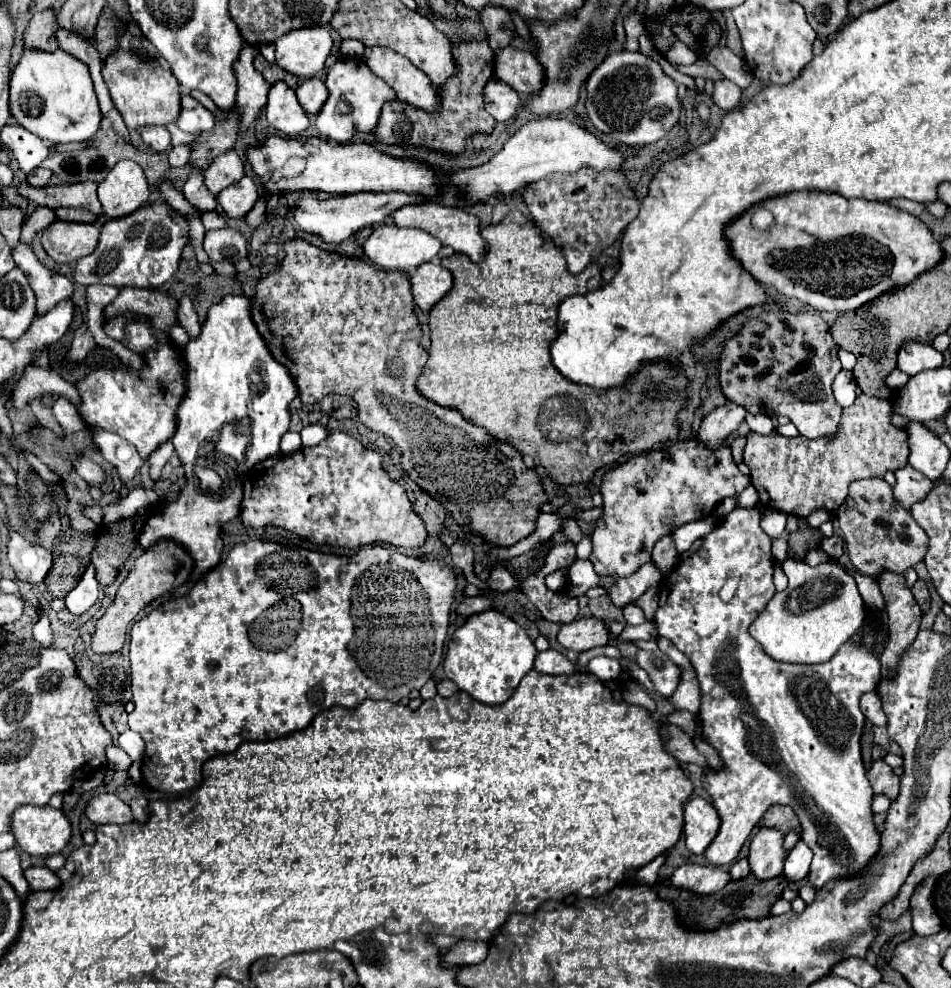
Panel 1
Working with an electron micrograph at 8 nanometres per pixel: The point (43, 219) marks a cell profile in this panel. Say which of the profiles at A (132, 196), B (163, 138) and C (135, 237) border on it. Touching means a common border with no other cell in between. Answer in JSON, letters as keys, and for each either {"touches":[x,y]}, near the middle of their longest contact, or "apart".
{"A":"apart","B":"apart","C":"apart"}

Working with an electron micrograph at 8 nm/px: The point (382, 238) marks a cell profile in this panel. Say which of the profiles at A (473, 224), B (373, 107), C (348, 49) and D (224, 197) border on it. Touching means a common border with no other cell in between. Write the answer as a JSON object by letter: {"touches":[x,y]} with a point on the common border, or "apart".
{"A":{"touches":[419,229]},"B":"apart","C":"apart","D":"apart"}

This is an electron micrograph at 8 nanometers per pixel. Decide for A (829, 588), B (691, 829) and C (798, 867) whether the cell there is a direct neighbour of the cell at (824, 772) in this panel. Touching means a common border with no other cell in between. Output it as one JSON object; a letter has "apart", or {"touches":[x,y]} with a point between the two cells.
{"A":{"touches":[778,661]},"B":{"touches":[717,828]},"C":{"touches":[811,858]}}

